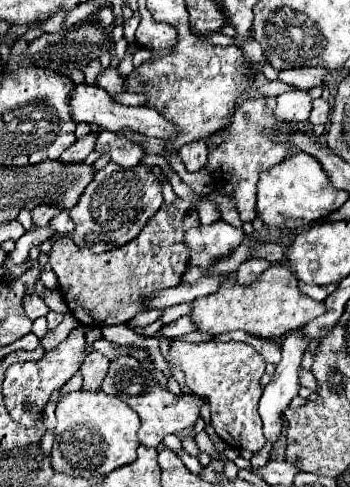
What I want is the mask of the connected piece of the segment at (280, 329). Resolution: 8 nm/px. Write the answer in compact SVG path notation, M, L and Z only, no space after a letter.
M270 265L252 285L244 287L234 279L226 279L214 295L198 297L192 303L190 319L194 323L194 329L200 333L218 335L242 329L260 339L278 339L288 331L302 327L302 323L310 323L324 311L324 303L300 295L298 279L286 265Z

